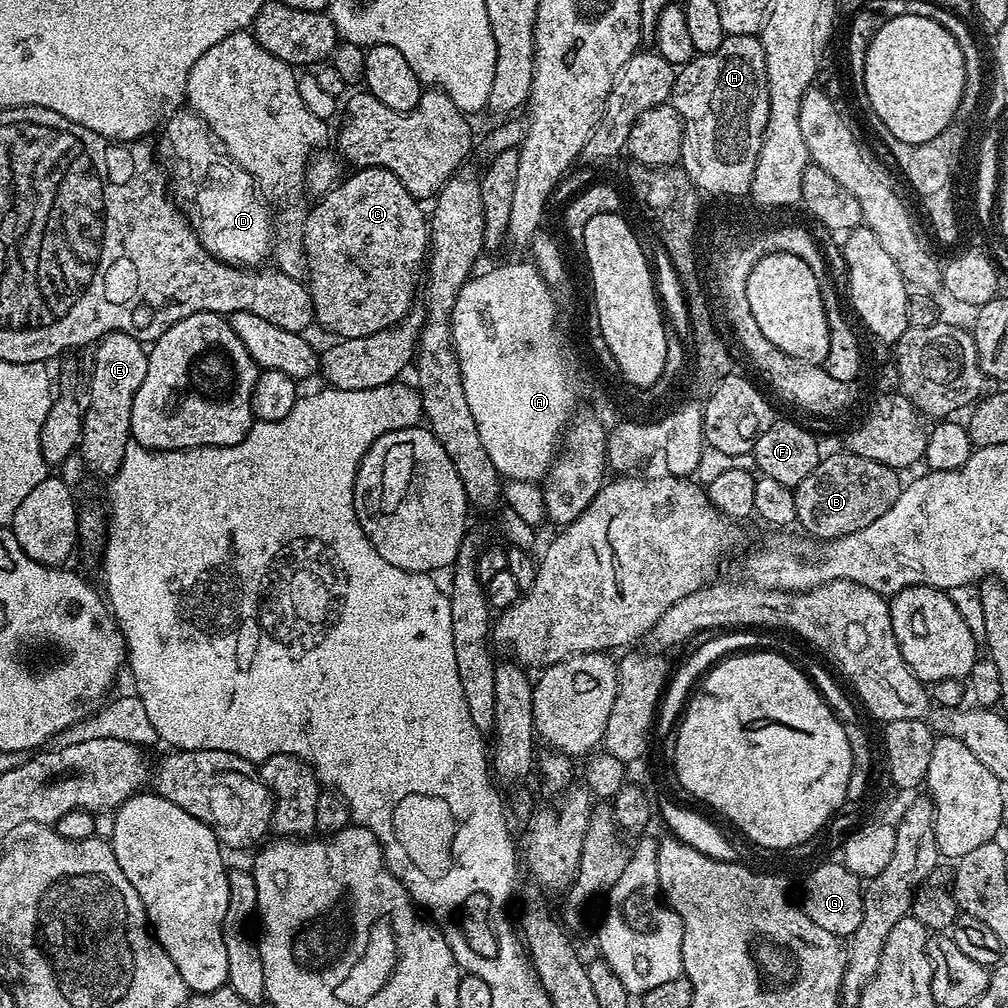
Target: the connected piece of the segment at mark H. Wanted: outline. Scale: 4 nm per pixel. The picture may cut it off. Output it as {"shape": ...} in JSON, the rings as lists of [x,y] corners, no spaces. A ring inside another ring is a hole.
{"shape":[[[725,35],[722,46],[713,52],[697,55],[675,73],[670,102],[684,123],[682,151],[688,171],[719,198],[740,196],[752,187],[758,154],[762,150],[766,122],[770,118],[770,94],[766,74],[766,54],[756,36]]]}

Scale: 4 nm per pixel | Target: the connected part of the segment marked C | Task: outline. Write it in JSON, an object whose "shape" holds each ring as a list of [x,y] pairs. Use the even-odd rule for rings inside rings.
{"shape":[[[357,168],[351,174],[353,176],[345,175],[337,183],[336,187],[329,192],[323,193],[317,199],[320,201],[316,205],[311,205],[308,208],[308,217],[304,223],[304,249],[308,255],[306,287],[309,295],[312,296],[312,305],[316,315],[315,323],[317,325],[321,324],[326,331],[333,332],[333,337],[341,340],[372,336],[383,328],[393,328],[402,317],[413,311],[412,283],[416,280],[416,271],[419,268],[421,271],[430,247],[430,220],[426,215],[425,209],[424,212],[420,209],[421,201],[417,197],[412,196],[410,190],[406,190],[406,186],[402,186],[402,182],[398,182],[398,178],[394,174],[390,174],[390,170],[385,168]]]}

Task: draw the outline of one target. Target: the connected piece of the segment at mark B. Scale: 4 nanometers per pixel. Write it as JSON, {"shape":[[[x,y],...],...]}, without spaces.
{"shape":[[[847,450],[832,452],[829,456],[827,453],[820,464],[795,486],[796,524],[820,542],[837,540],[863,530],[898,502],[902,487],[900,476],[897,469],[882,466],[882,462],[870,462],[870,458],[862,458]]]}

